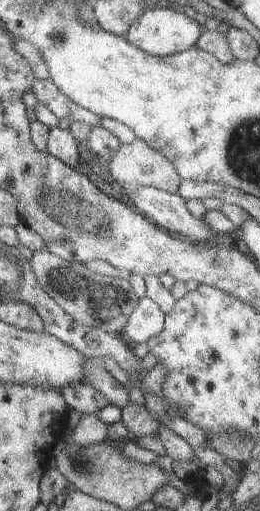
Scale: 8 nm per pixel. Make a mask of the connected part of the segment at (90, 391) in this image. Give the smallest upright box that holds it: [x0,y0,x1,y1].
[61,382,109,414]

